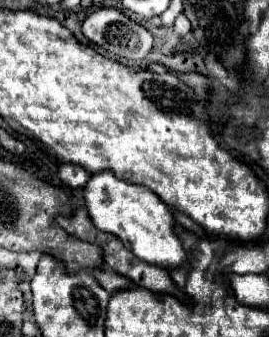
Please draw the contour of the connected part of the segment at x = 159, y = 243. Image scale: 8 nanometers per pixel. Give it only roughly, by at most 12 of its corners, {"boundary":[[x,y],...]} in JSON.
{"boundary":[[110,170],[84,186],[92,224],[140,260],[186,260],[174,218]]}

